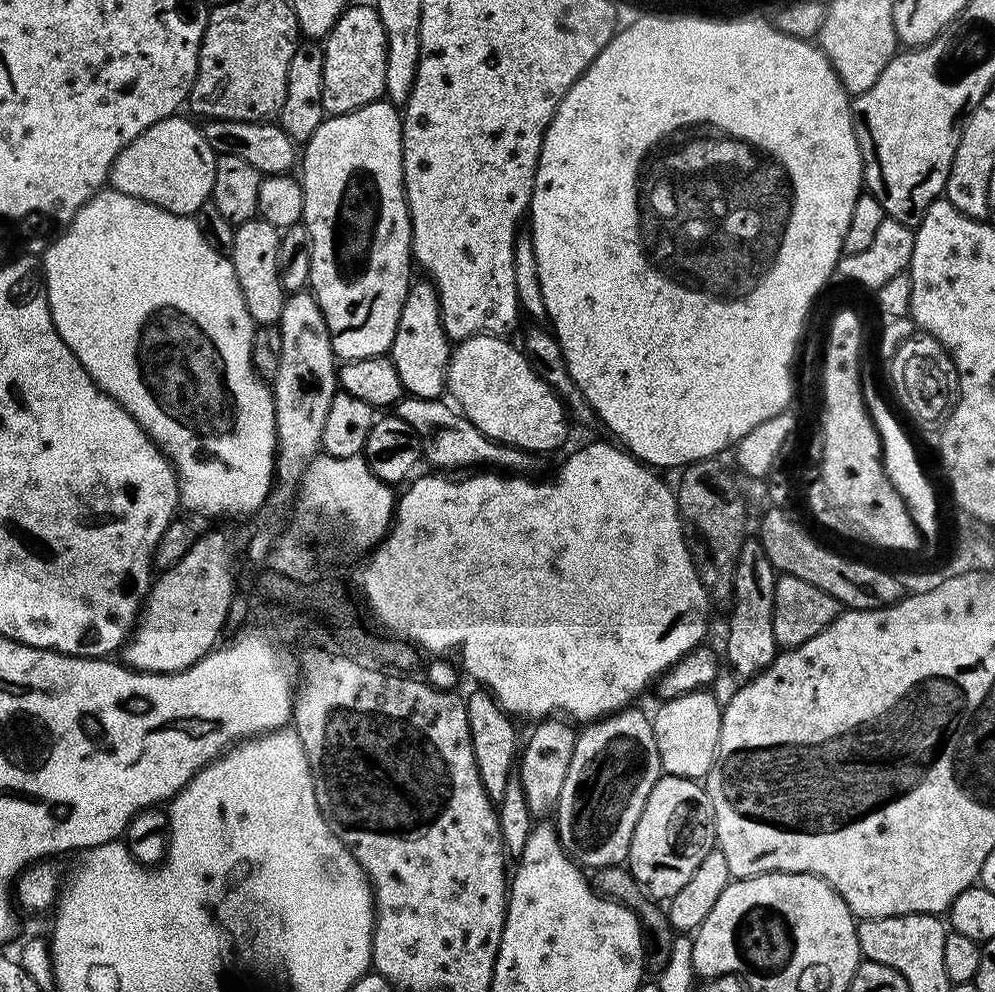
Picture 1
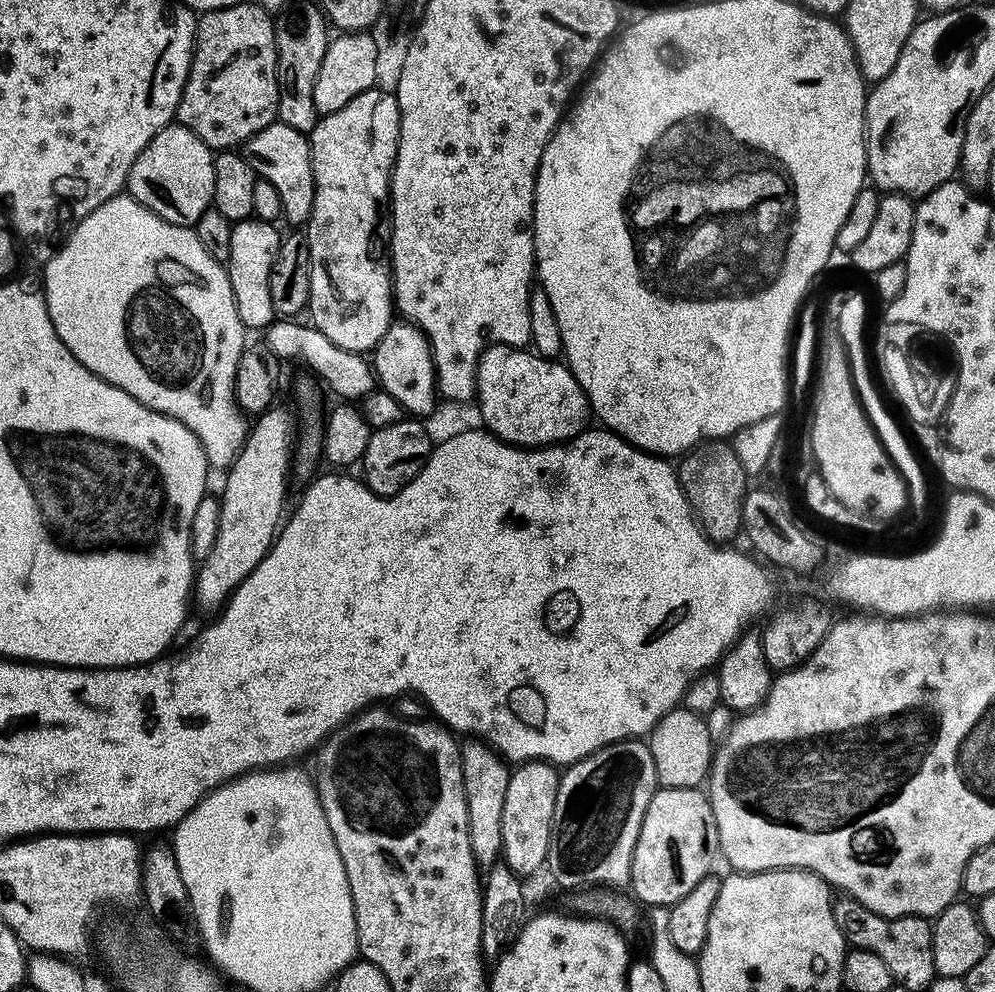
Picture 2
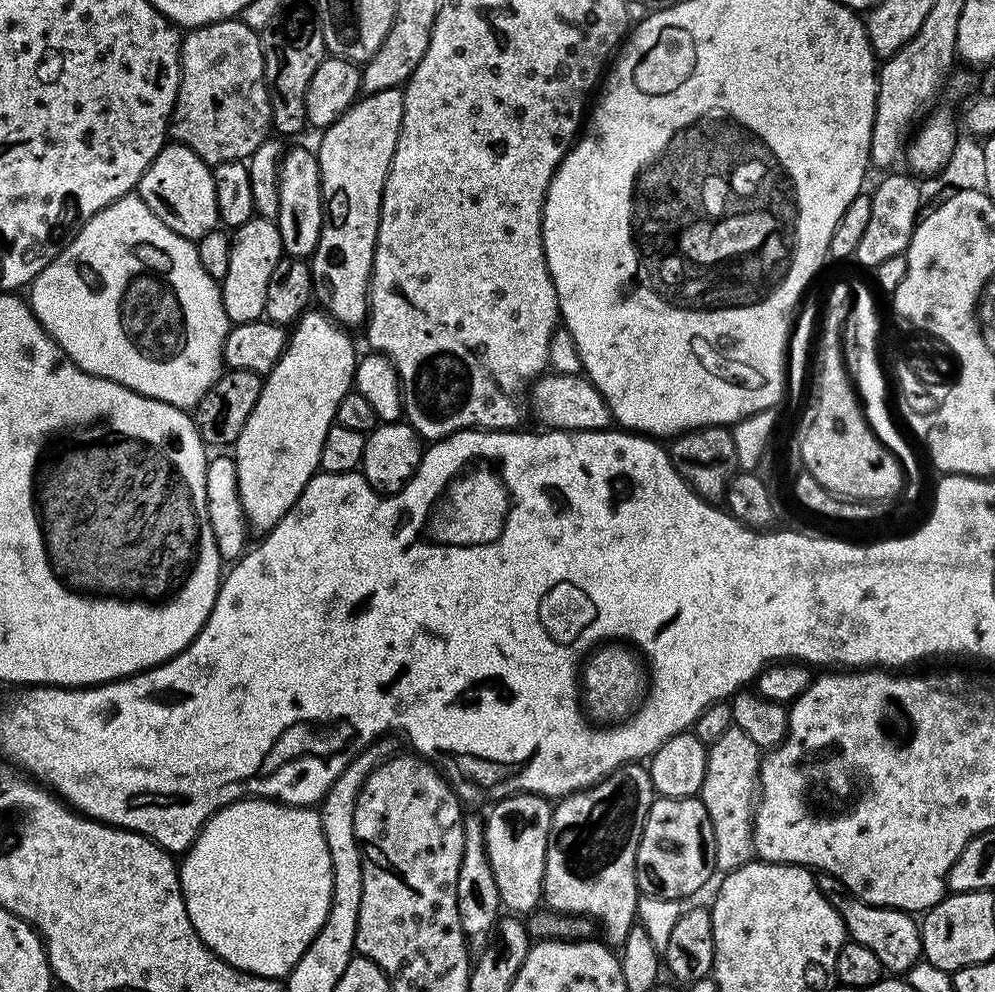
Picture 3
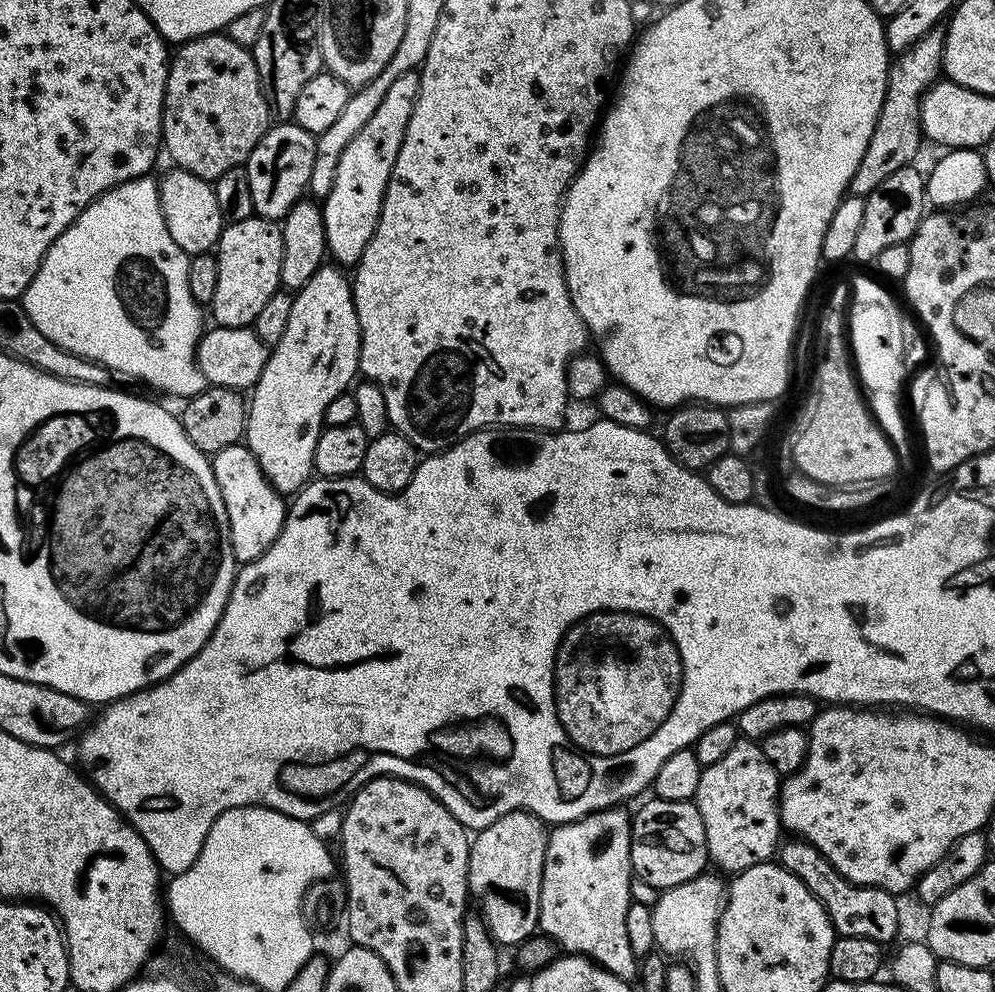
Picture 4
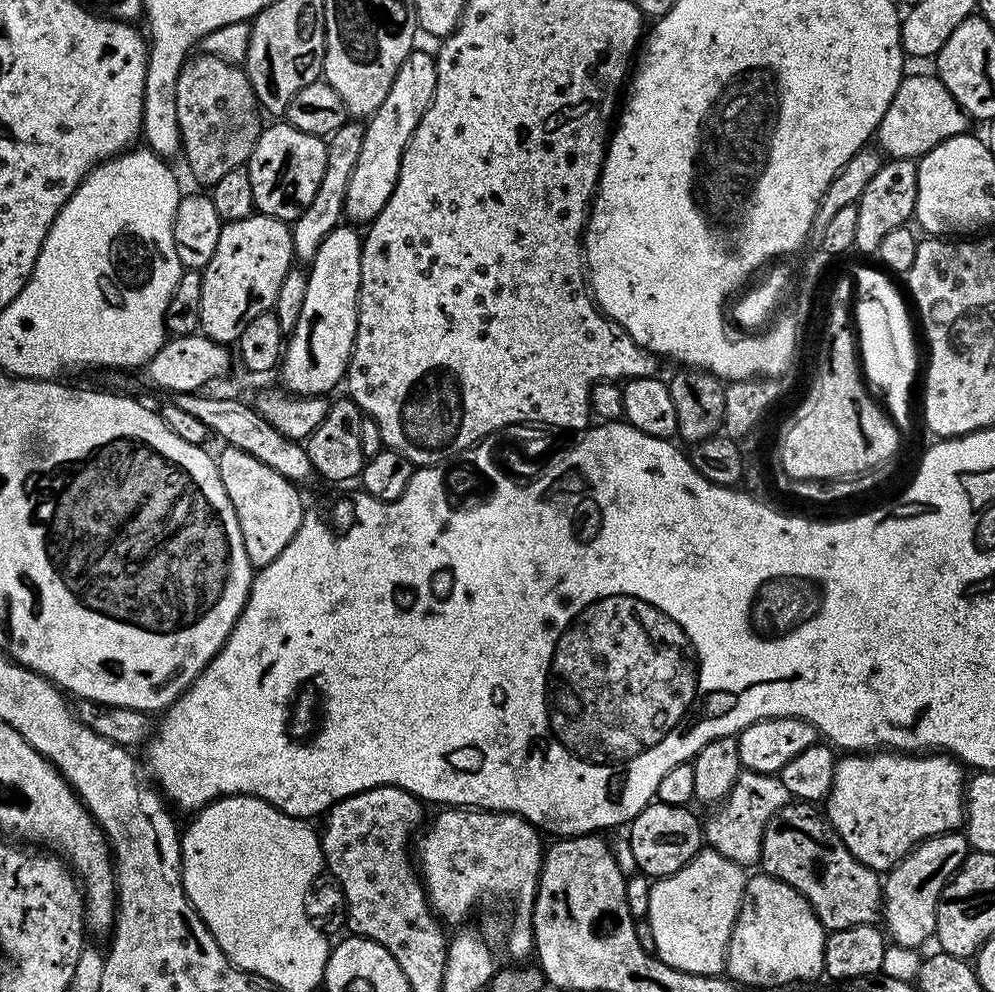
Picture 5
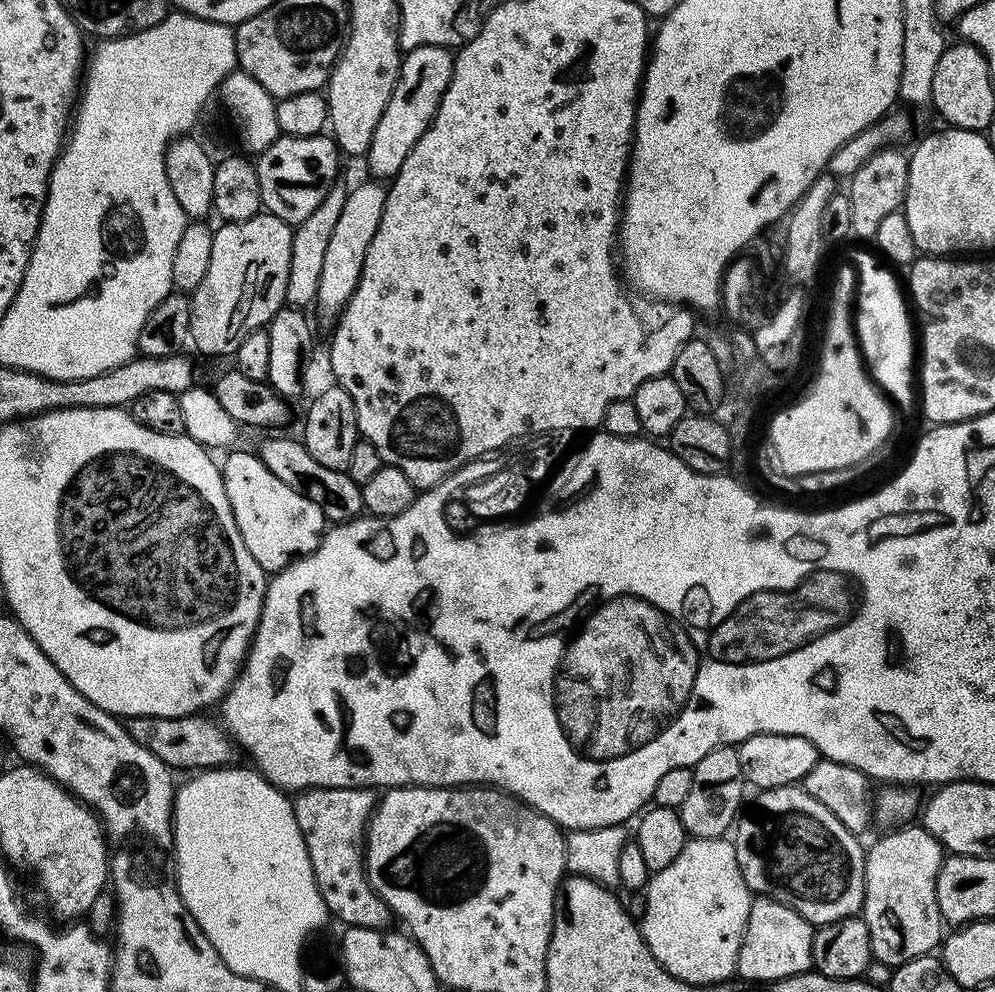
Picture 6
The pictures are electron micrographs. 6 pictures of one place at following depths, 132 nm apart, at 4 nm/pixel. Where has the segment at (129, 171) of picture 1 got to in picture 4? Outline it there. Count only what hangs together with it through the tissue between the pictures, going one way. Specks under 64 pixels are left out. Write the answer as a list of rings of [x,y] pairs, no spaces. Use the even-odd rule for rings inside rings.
[[[173,167],[171,171],[165,174],[164,180],[159,181],[160,205],[170,238],[174,238],[174,242],[178,242],[178,246],[189,257],[212,252],[226,223],[218,210],[218,198],[214,198],[212,184],[181,168]]]

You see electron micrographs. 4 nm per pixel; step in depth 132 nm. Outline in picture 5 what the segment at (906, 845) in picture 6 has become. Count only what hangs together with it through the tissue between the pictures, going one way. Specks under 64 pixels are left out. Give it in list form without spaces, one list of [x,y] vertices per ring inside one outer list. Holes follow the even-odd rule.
[[[963,831],[944,832],[941,836],[923,840],[888,869],[882,880],[882,924],[891,939],[893,936],[904,948],[916,948],[933,939],[938,898],[948,881],[960,871],[969,851],[968,837]]]

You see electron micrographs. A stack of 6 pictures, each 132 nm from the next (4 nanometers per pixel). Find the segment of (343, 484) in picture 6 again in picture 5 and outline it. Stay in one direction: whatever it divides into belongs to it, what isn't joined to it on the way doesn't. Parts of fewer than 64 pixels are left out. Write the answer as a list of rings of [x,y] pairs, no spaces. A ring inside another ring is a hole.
[[[203,391],[175,393],[174,403],[194,414],[194,418],[206,422],[209,433],[213,437],[221,436],[223,443],[230,448],[237,448],[270,466],[270,470],[278,470],[282,478],[291,480],[293,484],[303,485],[303,480],[313,479],[312,463],[308,457],[308,449],[303,443],[284,436],[251,403],[243,404],[240,400],[231,400],[228,396],[204,396]]]

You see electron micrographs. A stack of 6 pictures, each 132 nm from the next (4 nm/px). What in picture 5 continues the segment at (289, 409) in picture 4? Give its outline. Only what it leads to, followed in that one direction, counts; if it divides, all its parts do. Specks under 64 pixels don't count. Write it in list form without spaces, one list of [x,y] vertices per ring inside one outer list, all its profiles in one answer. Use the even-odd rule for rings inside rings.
[[[341,226],[326,234],[318,254],[310,261],[302,314],[298,314],[298,322],[287,337],[278,368],[283,387],[297,396],[323,396],[345,379],[356,341],[363,245],[355,227]]]

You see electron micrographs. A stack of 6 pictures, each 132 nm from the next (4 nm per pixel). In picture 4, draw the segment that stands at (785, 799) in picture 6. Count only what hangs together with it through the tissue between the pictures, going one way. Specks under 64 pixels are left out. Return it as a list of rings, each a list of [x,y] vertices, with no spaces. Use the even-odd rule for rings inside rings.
[[[788,838],[788,841],[785,839],[778,848],[778,863],[786,870],[790,870],[790,874],[794,874],[794,878],[803,882],[810,890],[810,894],[814,894],[814,898],[818,898],[818,902],[822,902],[837,936],[870,938],[881,946],[888,946],[888,943],[899,934],[900,908],[896,905],[897,897],[881,888],[871,888],[865,884],[851,884],[845,880],[842,874],[838,874],[838,870],[834,870],[832,863],[814,845],[807,844],[806,841],[799,838]]]

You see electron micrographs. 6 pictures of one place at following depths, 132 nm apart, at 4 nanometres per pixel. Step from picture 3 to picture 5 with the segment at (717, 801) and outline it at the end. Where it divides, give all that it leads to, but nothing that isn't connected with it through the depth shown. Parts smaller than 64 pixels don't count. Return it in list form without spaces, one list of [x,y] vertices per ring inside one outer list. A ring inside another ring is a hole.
[[[748,769],[741,771],[727,800],[719,807],[720,812],[705,819],[704,838],[707,845],[740,867],[755,867],[760,860],[766,825],[773,814],[791,803],[791,800],[789,790],[779,775],[758,774]]]

